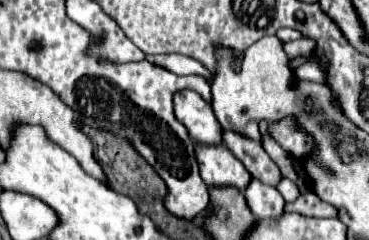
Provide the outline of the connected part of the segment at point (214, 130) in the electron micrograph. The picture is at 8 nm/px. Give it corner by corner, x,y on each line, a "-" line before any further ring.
181,90
173,96
175,116
187,128
189,136
201,144
221,144
221,124
217,122
211,104
195,90

